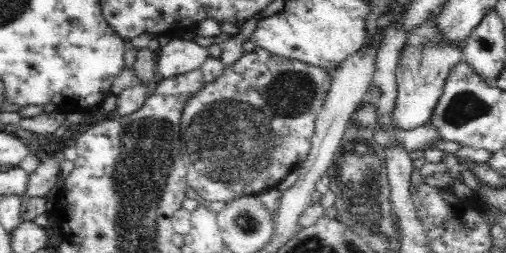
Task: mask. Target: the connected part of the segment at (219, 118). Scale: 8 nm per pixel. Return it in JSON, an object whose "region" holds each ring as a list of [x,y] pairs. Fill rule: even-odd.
{"region":[[[254,47],[252,52],[245,52],[234,64],[225,65],[222,74],[204,85],[197,93],[186,101],[181,114],[180,141],[182,147],[182,161],[187,169],[187,183],[193,188],[200,198],[210,202],[224,202],[240,198],[242,196],[256,195],[266,192],[282,183],[282,180],[299,164],[305,162],[311,148],[311,139],[314,135],[315,120],[322,110],[326,94],[330,90],[331,73],[318,66],[308,65],[300,60],[288,59],[273,55],[268,50]]]}

